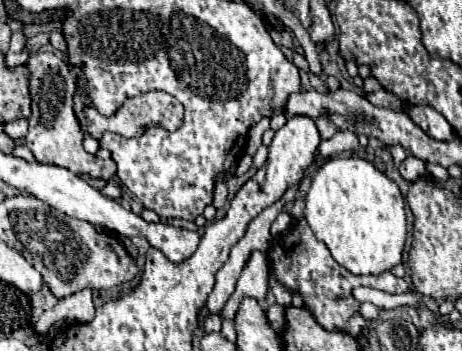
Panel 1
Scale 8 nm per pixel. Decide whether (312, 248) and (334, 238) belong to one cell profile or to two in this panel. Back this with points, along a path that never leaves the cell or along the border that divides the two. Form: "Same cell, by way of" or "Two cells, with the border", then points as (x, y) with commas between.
Two cells, with the border (304, 215), (317, 240), (322, 240), (331, 251), (331, 256), (337, 261), (337, 264), (346, 268), (349, 272), (356, 275), (377, 275), (391, 271)

